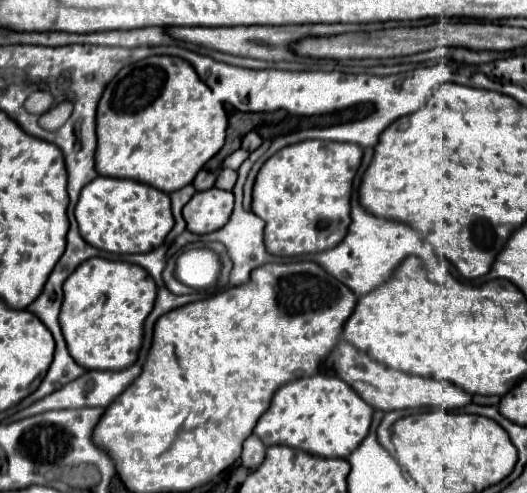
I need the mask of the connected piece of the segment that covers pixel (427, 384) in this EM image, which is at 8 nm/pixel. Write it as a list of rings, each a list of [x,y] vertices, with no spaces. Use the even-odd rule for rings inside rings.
[[[380,363],[380,367],[384,369],[384,375],[382,377],[348,377],[348,385],[374,409],[380,409],[380,411],[394,411],[394,409],[414,409],[414,407],[440,407],[444,411],[450,411],[450,409],[460,409],[460,407],[466,407],[470,401],[472,401],[472,395],[468,395],[464,389],[456,387],[454,383],[448,383],[448,381],[440,381],[440,379],[430,379],[430,377],[418,377],[418,375],[408,375],[404,371],[396,371],[396,369],[390,369],[390,367],[384,367]]]

